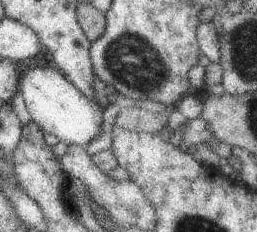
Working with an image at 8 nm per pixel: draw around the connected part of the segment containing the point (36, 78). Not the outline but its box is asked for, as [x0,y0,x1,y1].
[18,62,102,148]

